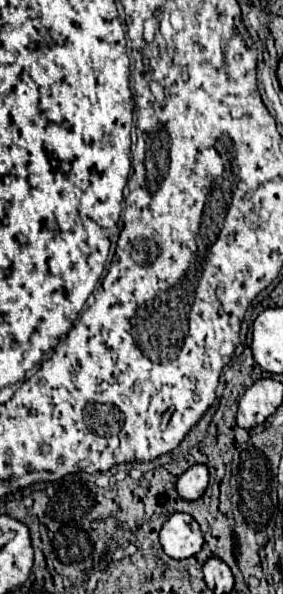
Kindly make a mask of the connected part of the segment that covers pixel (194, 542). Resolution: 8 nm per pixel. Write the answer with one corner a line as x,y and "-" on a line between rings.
174,513
160,531
160,543
168,557
188,559
202,549
204,537
196,519
188,513

